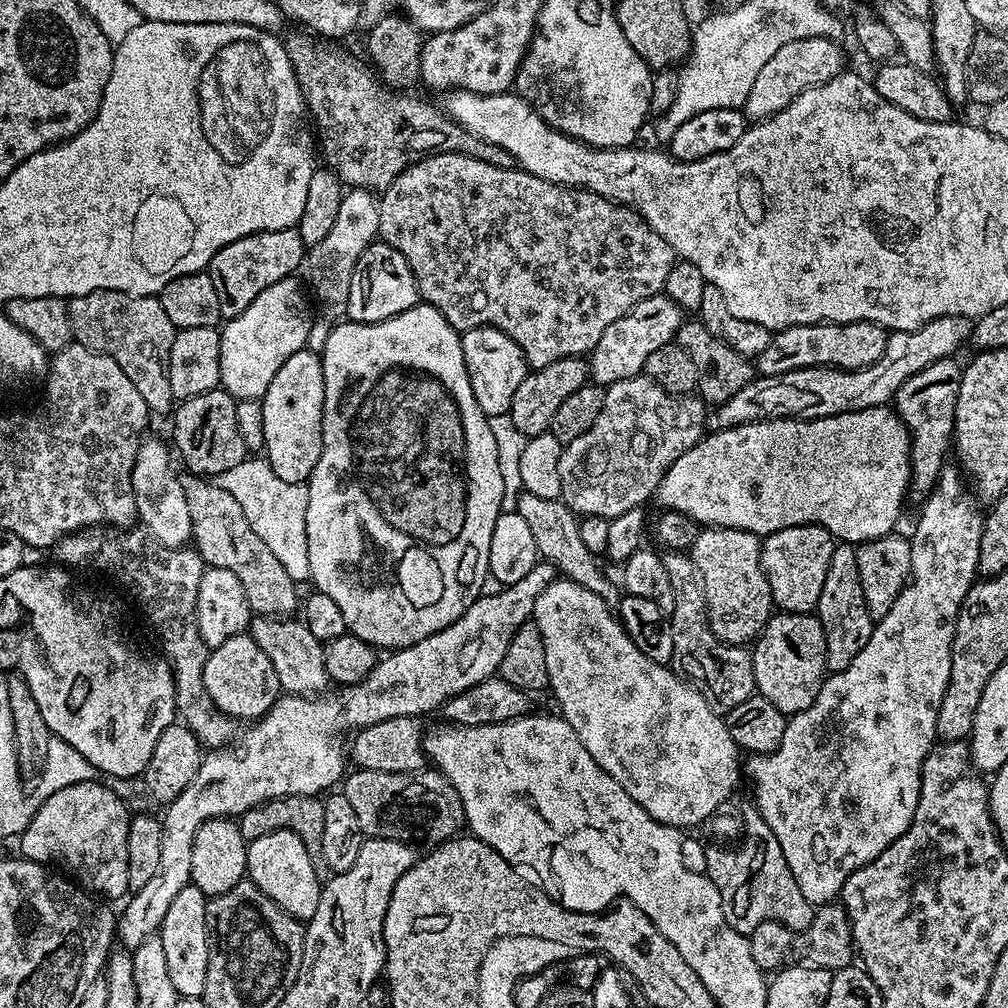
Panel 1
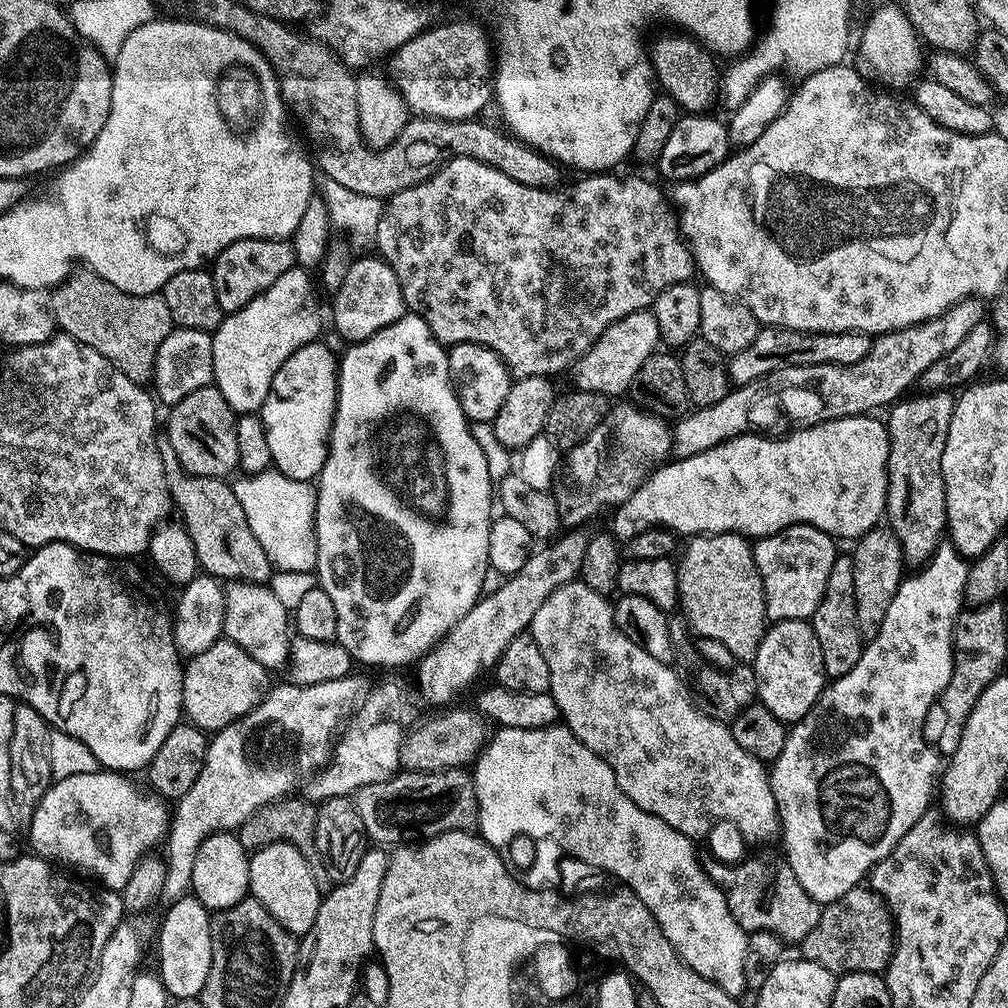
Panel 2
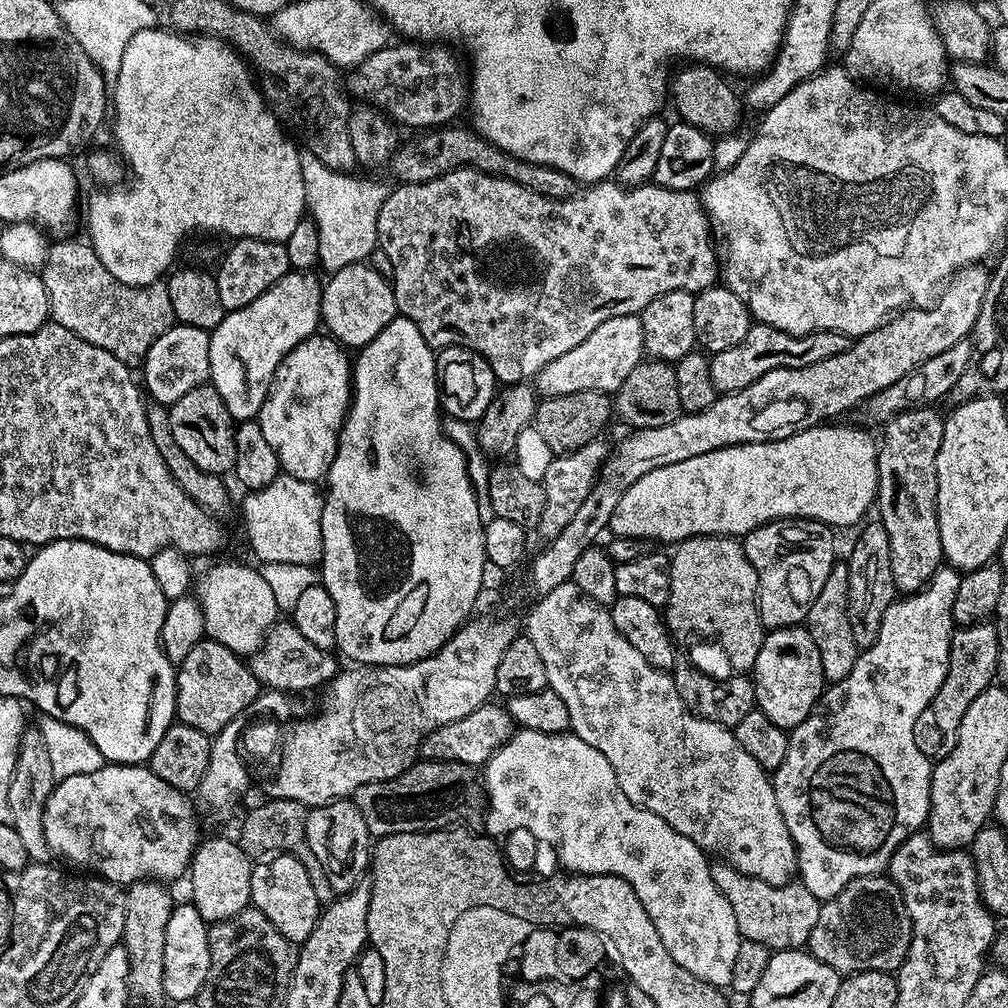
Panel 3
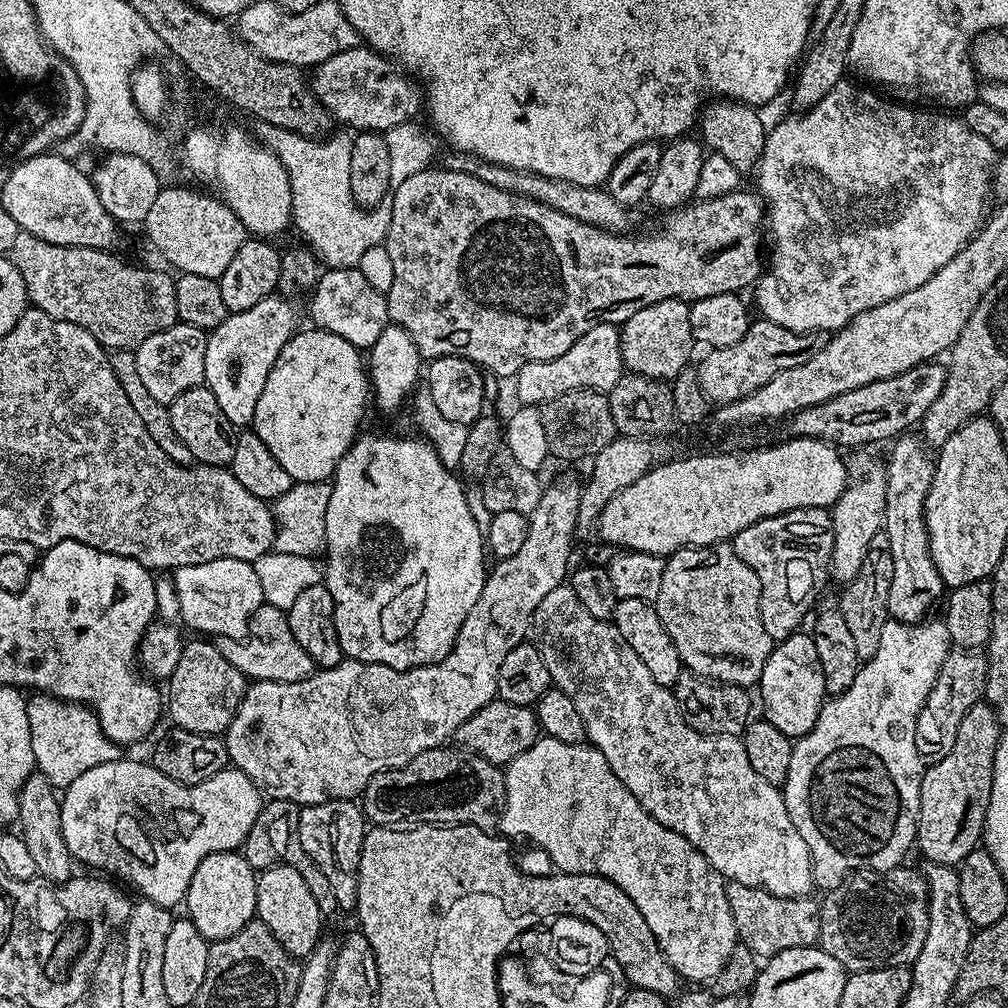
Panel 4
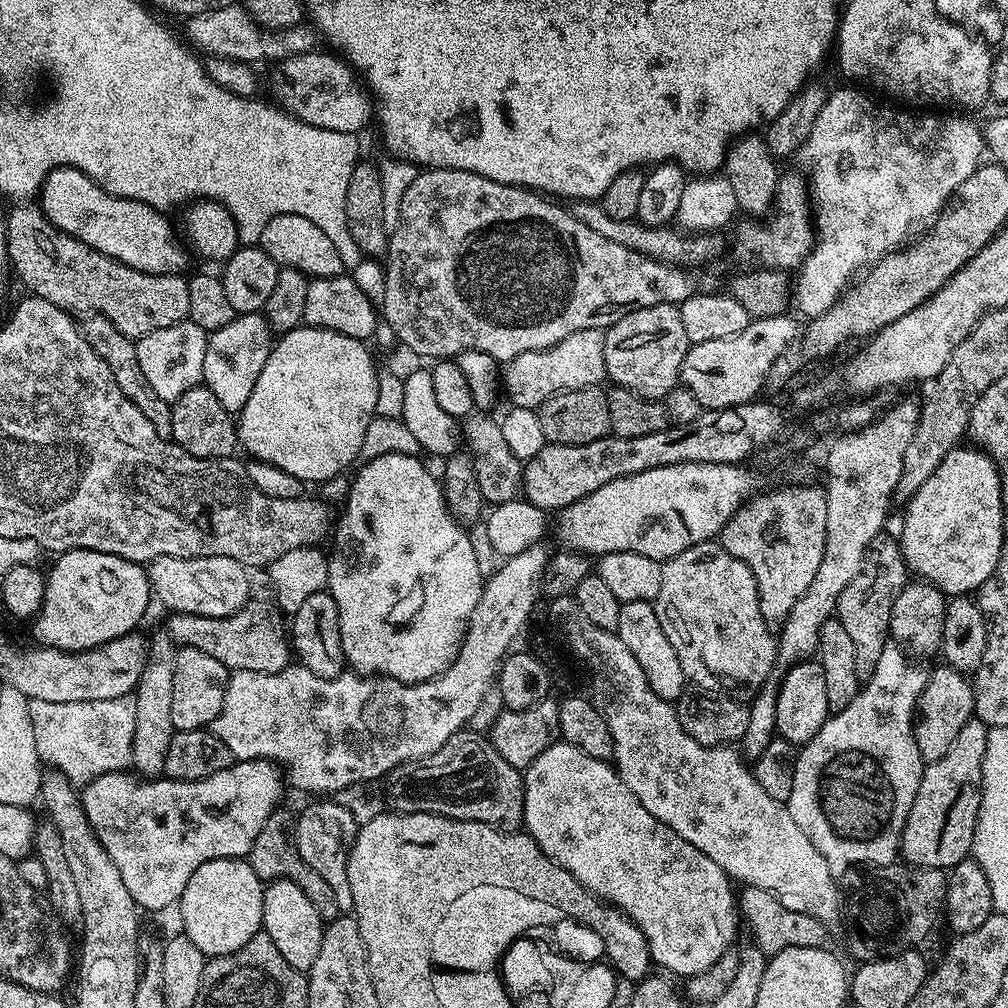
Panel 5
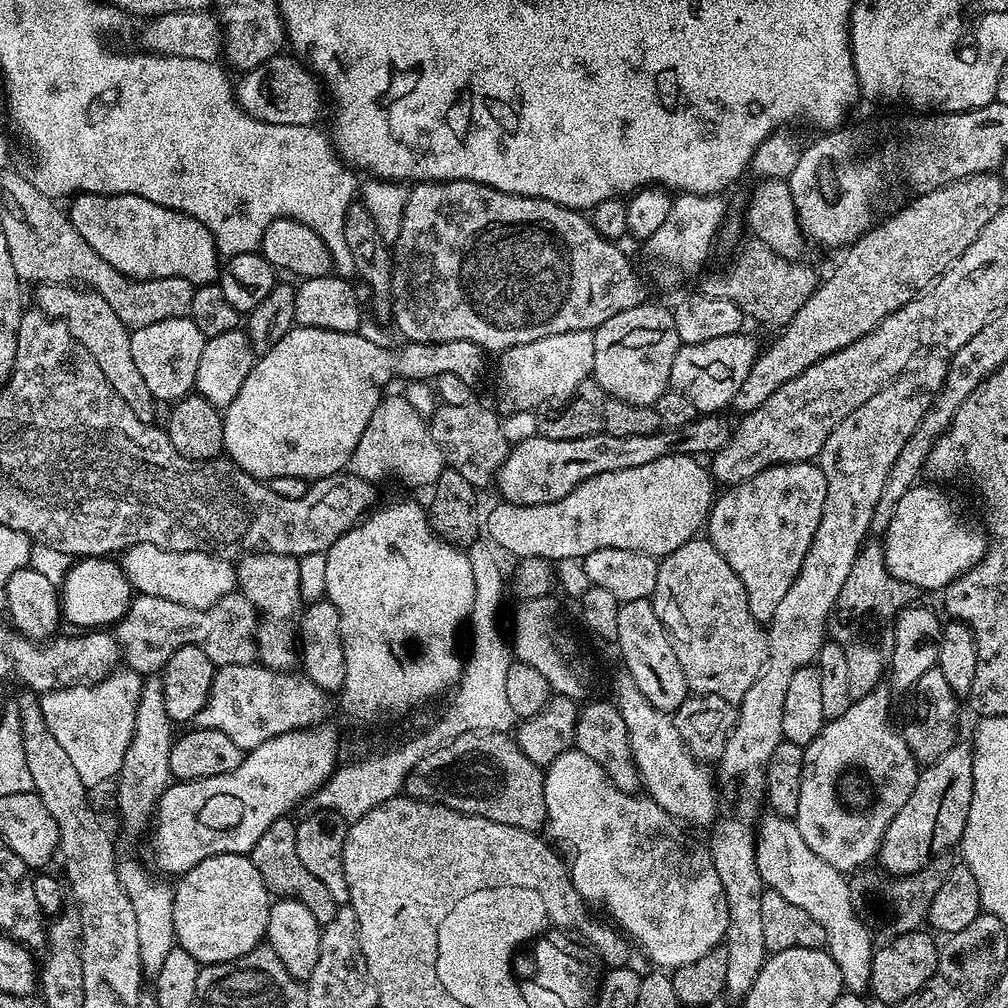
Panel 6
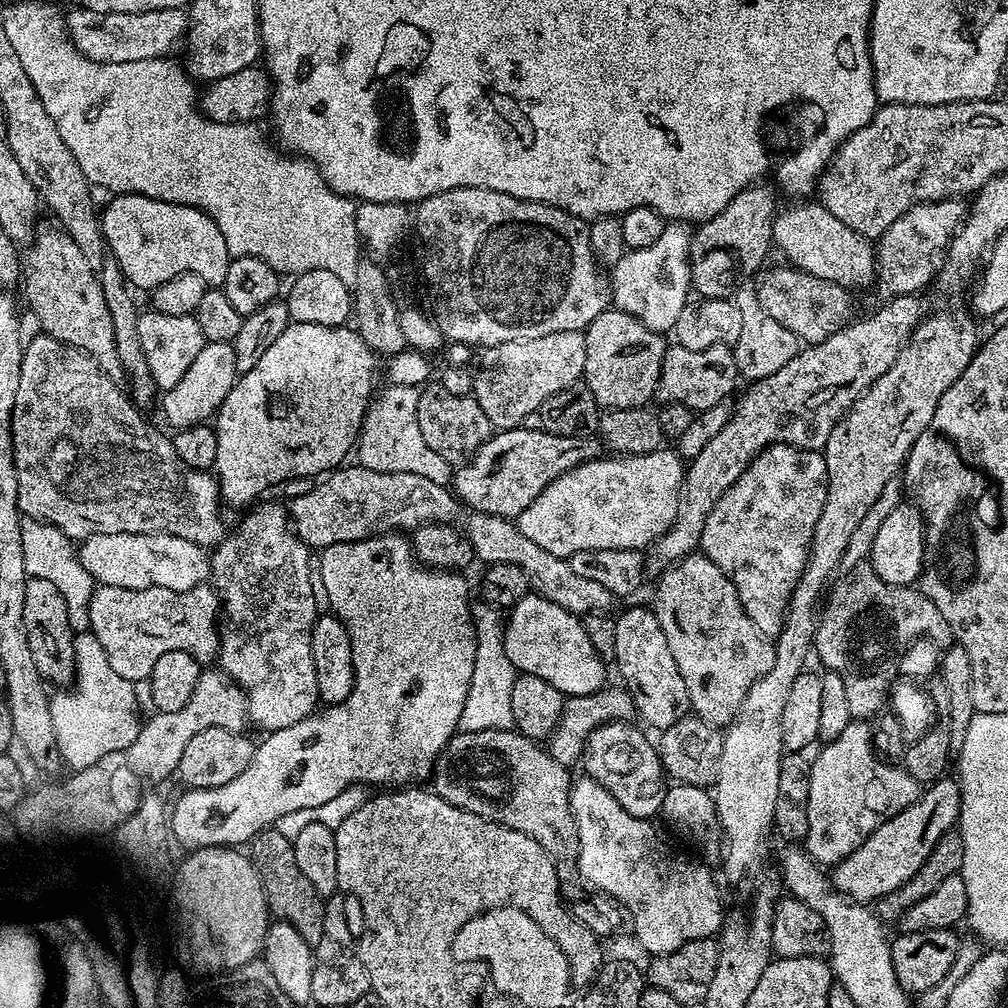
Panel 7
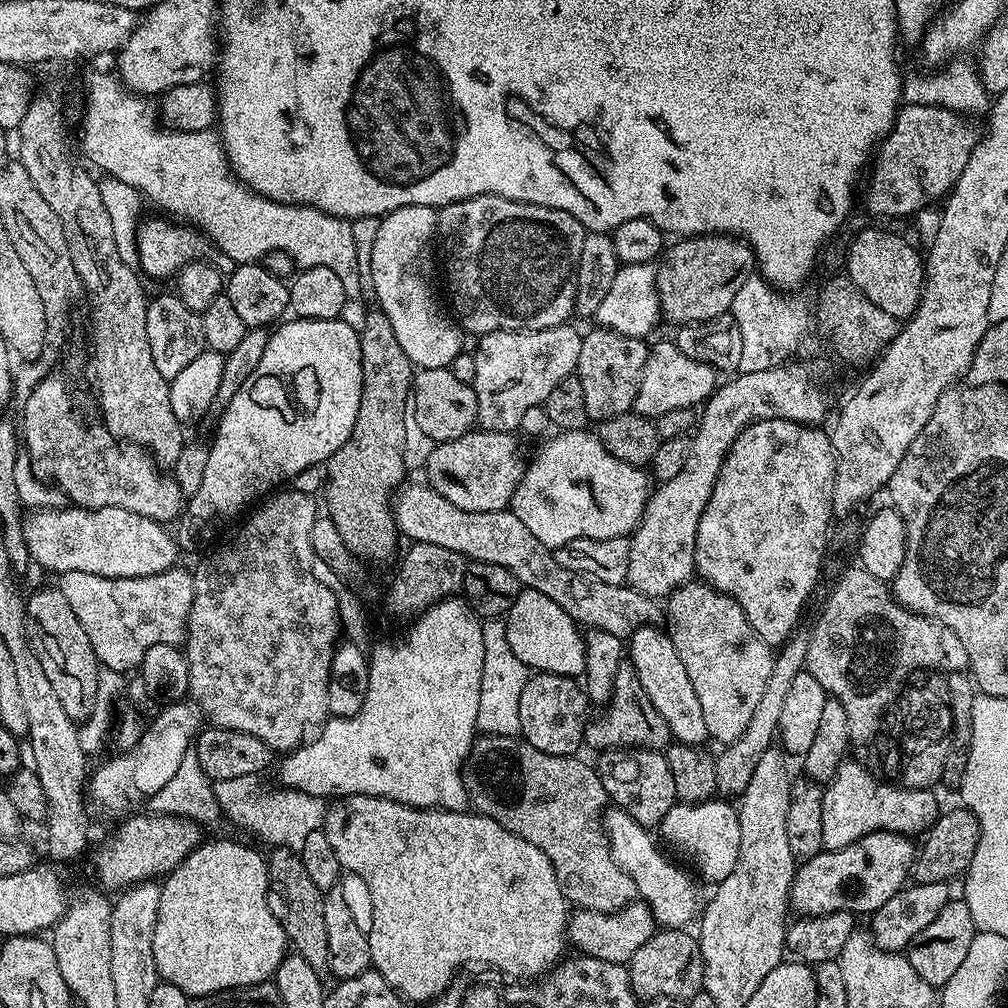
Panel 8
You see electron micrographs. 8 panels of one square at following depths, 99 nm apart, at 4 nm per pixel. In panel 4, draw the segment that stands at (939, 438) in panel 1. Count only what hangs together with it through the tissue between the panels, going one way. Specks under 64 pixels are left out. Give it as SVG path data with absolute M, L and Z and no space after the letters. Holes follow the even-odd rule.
M901 434L891 441L892 449L888 452L888 460L884 464L886 470L886 514L882 531L890 538L890 558L894 558L894 574L890 578L890 594L888 595L888 614L891 619L900 620L903 624L919 624L929 619L936 599L945 595L946 589L942 574L938 574L938 566L934 566L934 558L928 545L928 531L924 507L926 494L930 494L930 482L934 478L934 460L923 439L916 434Z

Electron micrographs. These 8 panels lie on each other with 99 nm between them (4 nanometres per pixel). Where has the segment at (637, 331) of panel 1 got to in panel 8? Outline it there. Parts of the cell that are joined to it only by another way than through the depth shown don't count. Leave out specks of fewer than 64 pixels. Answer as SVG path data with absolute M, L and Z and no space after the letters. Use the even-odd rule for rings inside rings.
M565 322L553 328L517 328L516 330L498 330L479 337L476 358L476 419L479 427L485 432L511 432L519 429L526 410L546 402L550 398L550 390L558 386L567 376L576 371L578 354L580 353L581 333Z

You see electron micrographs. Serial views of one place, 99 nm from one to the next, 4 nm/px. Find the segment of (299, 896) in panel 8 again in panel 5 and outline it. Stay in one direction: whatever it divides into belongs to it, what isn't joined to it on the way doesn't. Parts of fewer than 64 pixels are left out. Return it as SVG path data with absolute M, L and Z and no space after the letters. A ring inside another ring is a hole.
M283 810L272 812L270 818L266 818L266 826L258 830L258 838L254 838L254 846L248 851L246 859L254 870L254 874L260 876L261 881L289 880L294 882L294 886L298 886L298 890L302 890L302 894L310 898L314 910L318 910L318 914L324 921L334 920L341 915L338 902L334 902L334 893L330 891L330 885L315 870L310 870L302 854L298 854L296 816L293 813L283 812Z

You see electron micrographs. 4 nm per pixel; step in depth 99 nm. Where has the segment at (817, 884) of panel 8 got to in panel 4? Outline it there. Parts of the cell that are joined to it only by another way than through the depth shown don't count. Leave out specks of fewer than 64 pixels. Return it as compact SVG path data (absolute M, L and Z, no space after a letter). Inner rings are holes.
M987 702L970 706L958 734L954 737L954 746L946 758L929 763L924 769L920 783L920 809L916 823L915 847L925 856L928 864L951 864L959 866L981 843L986 822L986 810L990 806L990 790L994 778L994 754L1000 741L1002 725L996 711Z

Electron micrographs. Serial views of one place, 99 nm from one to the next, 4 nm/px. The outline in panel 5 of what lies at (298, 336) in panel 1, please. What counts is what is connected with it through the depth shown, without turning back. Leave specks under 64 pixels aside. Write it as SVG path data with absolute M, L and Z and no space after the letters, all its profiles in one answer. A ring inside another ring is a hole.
M260 314L237 315L230 326L222 326L222 330L209 335L203 383L214 394L214 398L222 402L227 412L239 414L242 410L246 398L250 398L254 390L254 382L258 382L258 374L262 374L262 366L266 366L273 343L274 333Z

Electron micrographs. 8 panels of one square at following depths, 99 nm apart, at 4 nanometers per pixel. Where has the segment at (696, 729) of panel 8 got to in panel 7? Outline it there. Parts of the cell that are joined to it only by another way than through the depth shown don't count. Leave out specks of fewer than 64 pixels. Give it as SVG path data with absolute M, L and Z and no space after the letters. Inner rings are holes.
M628 608L615 617L614 665L620 671L623 687L628 689L636 703L639 719L644 719L655 730L674 726L678 718L689 715L690 705L686 694L686 682L670 654L670 642L662 634L655 611L648 608Z

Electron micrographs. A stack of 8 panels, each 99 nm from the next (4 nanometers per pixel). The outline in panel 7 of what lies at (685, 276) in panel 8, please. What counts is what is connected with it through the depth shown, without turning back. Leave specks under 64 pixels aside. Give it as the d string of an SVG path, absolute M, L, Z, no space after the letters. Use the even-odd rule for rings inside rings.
M753 182L741 190L712 220L703 221L692 233L692 286L703 299L731 297L745 282L751 281L761 271L760 266L768 256L772 244L772 218L778 211L777 193L771 183Z

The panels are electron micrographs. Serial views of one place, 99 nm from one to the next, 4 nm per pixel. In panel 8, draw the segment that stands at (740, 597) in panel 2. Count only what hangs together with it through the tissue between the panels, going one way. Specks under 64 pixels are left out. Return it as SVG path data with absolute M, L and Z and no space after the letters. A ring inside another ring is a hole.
M689 582L672 591L666 600L666 624L667 620L678 658L690 674L694 694L698 694L709 737L720 746L734 743L746 734L746 726L750 726L750 718L766 691L773 649L750 626L734 598L703 582Z

